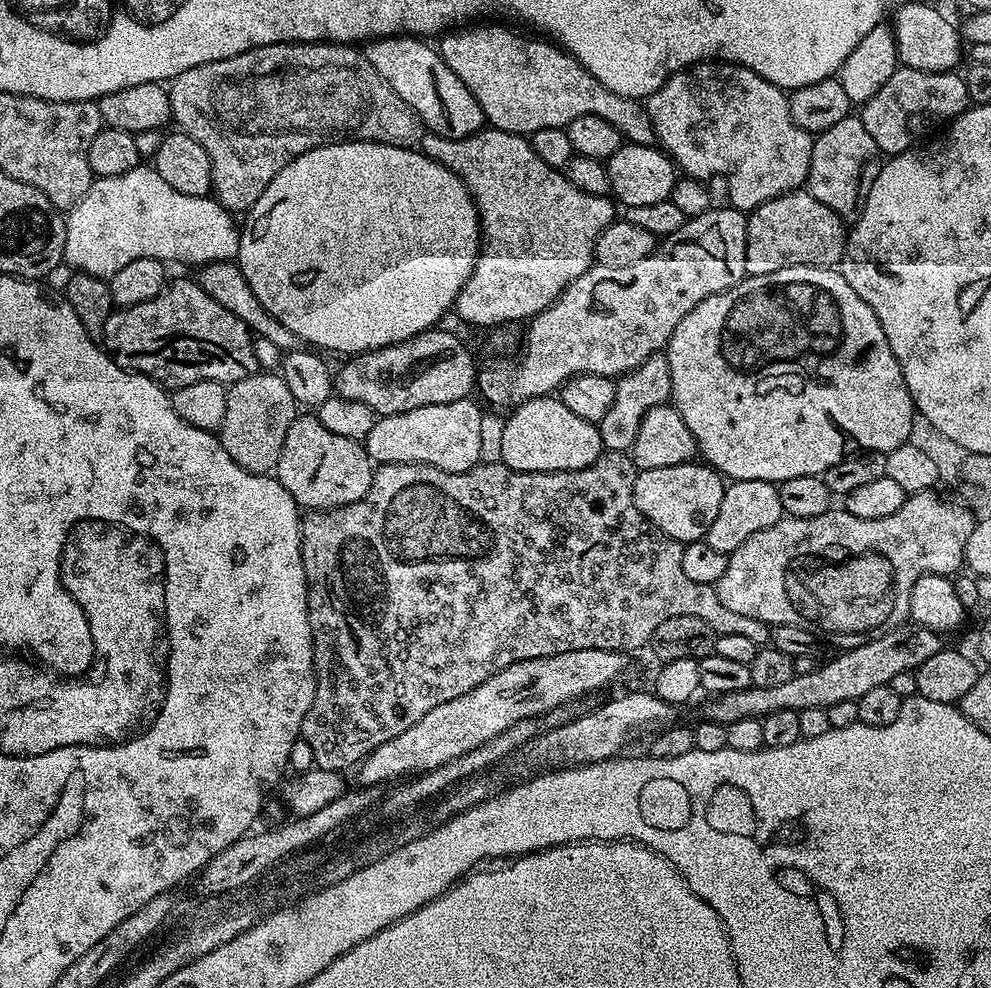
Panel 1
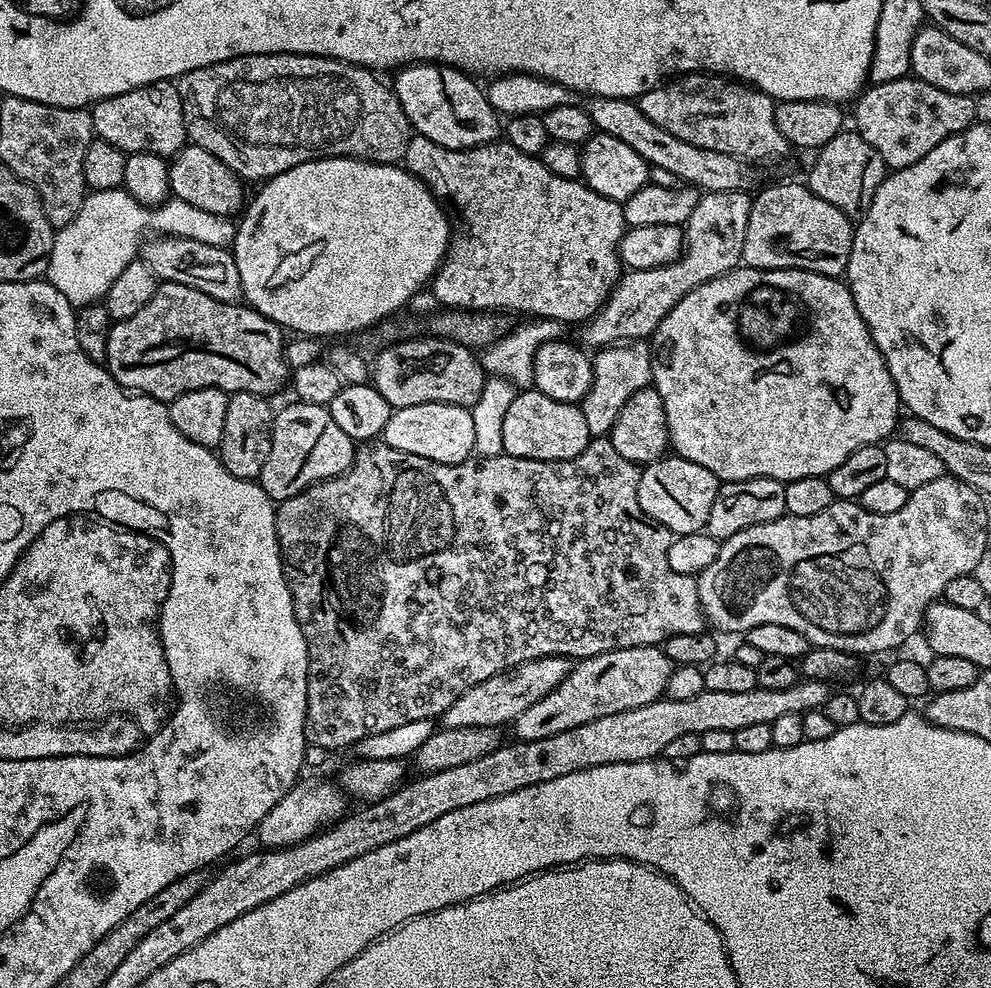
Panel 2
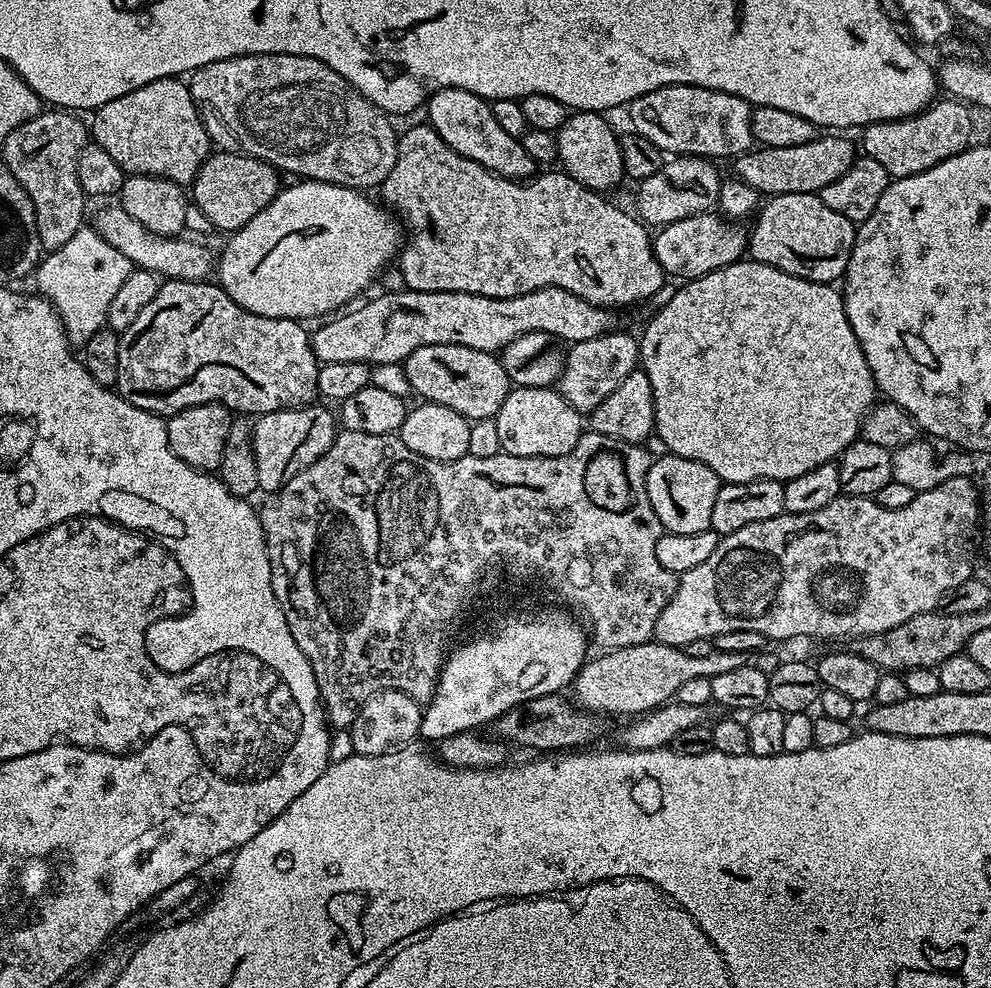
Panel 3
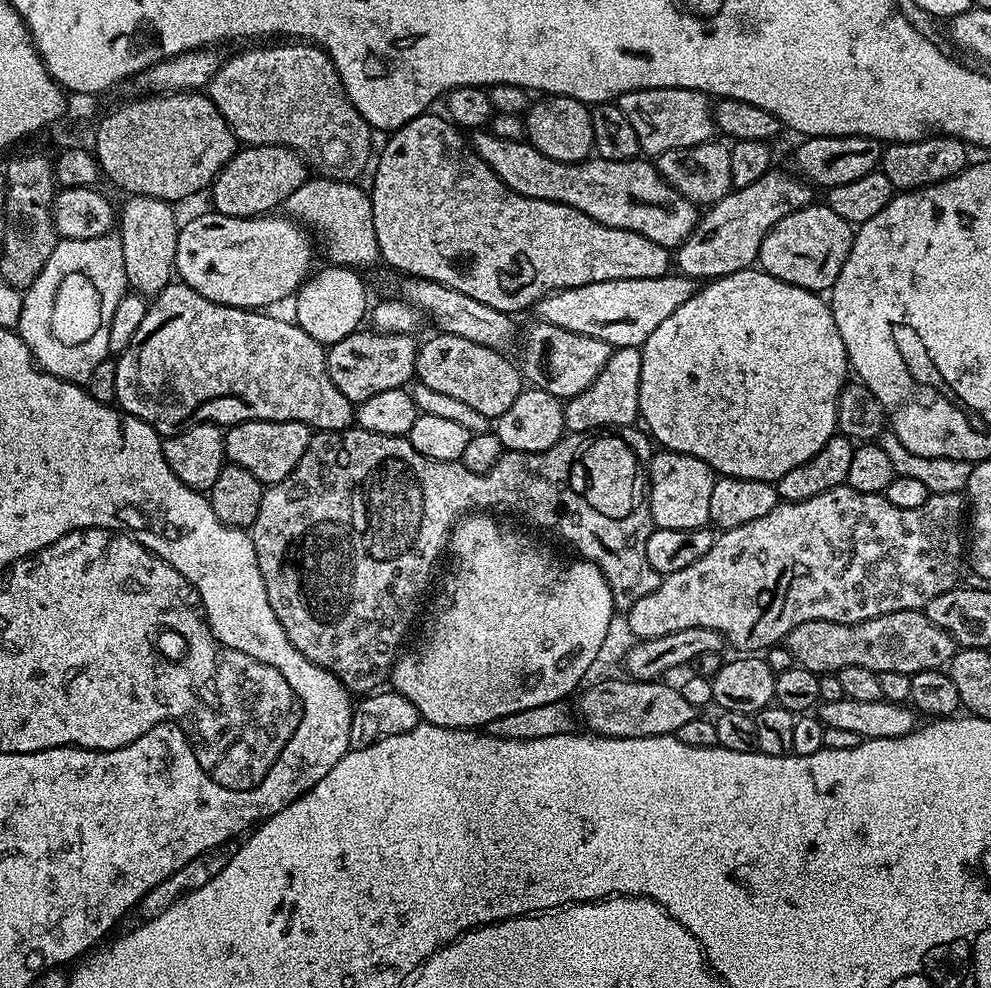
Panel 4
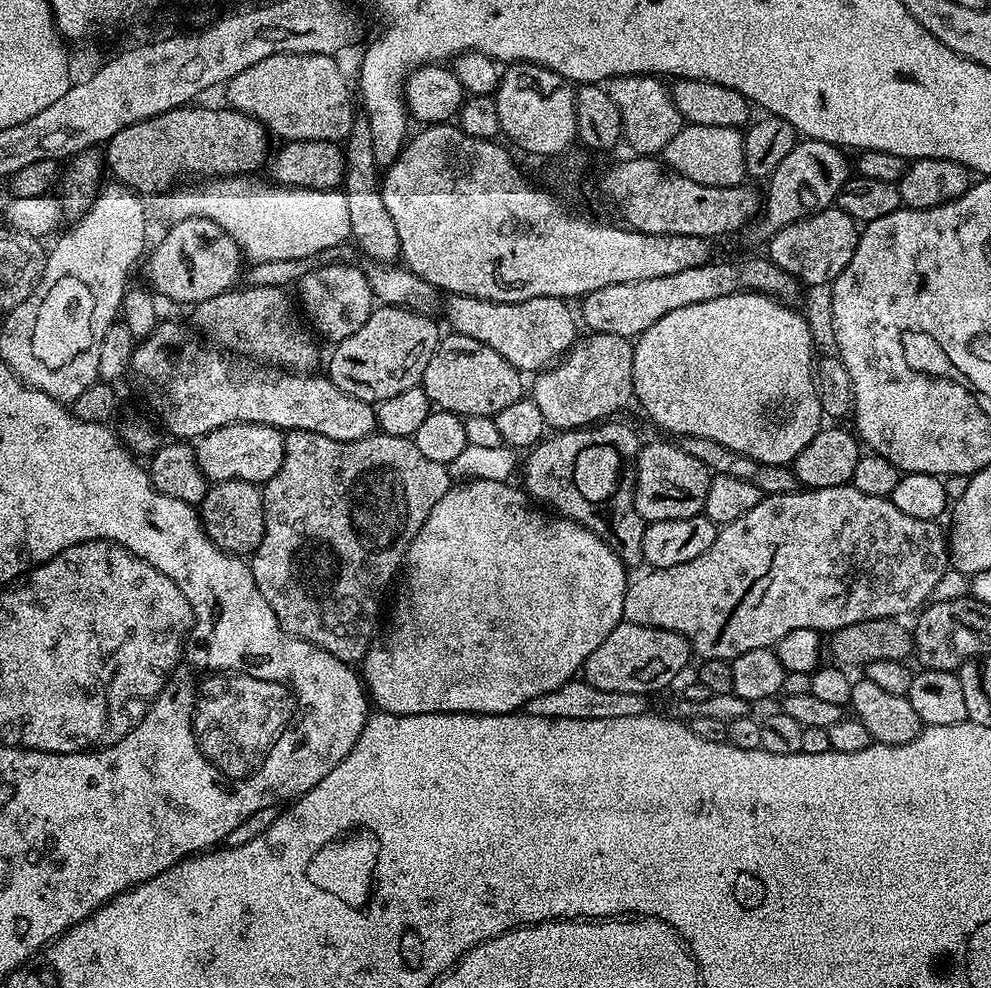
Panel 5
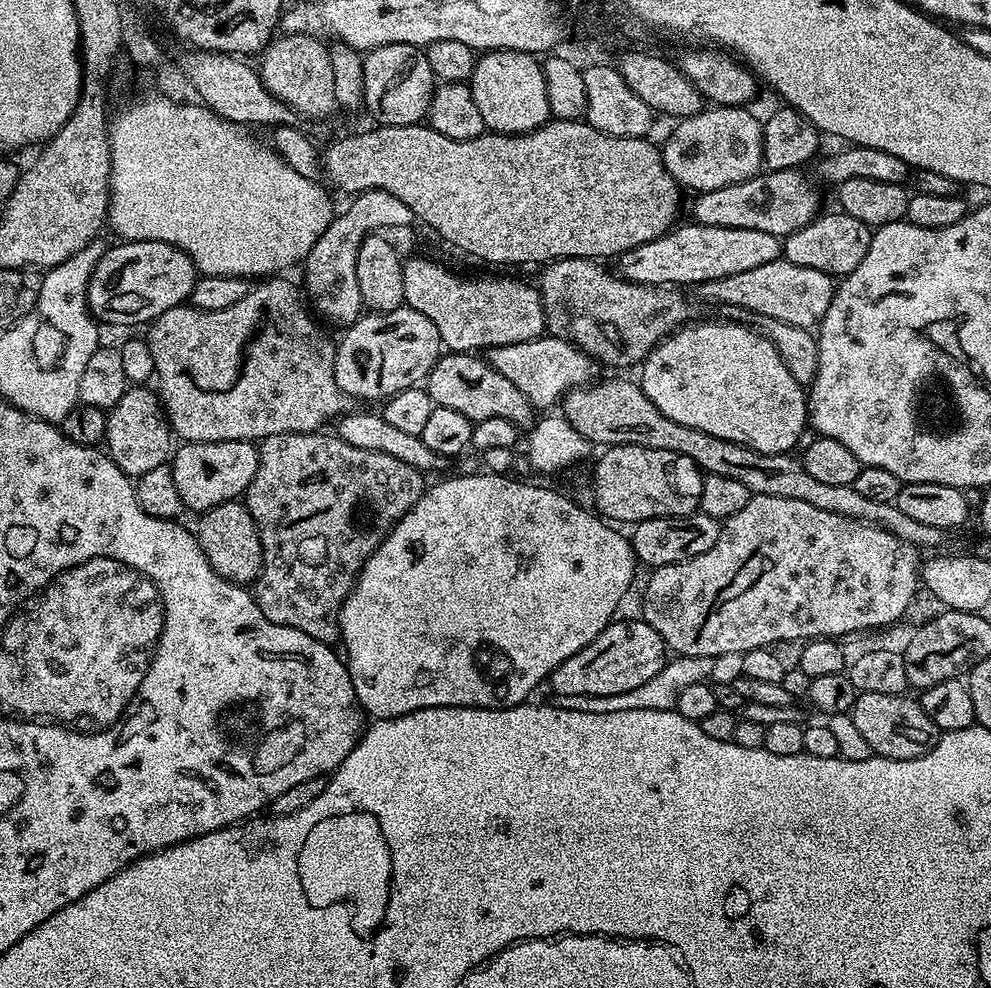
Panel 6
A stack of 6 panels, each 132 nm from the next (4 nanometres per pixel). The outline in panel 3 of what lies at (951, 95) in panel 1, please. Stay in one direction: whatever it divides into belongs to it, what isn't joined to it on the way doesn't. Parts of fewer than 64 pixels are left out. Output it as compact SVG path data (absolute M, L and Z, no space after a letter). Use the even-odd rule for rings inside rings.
M937 98L913 116L904 116L901 120L879 120L863 129L863 155L879 162L892 180L922 174L922 170L930 170L930 166L938 166L938 162L944 162L946 158L969 148L974 140L972 112L969 105L955 98Z

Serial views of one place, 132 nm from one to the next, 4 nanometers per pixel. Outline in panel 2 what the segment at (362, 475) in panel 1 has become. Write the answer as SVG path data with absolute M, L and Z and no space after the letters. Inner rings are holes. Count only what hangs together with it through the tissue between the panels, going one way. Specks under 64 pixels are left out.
M291 403L273 415L270 455L258 477L260 488L273 502L289 500L311 484L341 476L356 456L357 445L334 422L325 405Z

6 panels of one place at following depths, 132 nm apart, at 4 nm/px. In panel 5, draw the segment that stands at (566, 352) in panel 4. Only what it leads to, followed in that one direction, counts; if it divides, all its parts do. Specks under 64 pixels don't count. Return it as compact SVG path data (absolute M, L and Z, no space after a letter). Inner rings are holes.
M452 294L447 297L446 308L447 304L448 320L452 323L451 331L455 335L475 338L477 342L490 346L490 350L502 354L502 358L506 358L506 362L510 362L510 366L519 368L524 374L528 374L528 372L539 374L545 368L551 368L563 357L565 352L572 349L572 345L578 339L578 333L576 333L577 317L574 312L574 317L572 317L571 310L567 308L569 305L558 298L526 298L526 302L494 302L473 296Z

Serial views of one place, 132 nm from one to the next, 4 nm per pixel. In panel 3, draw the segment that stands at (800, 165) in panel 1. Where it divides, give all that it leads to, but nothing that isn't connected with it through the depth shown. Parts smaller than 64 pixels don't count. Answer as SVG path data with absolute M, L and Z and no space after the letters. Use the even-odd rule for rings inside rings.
M671 84L650 90L634 98L626 108L632 119L631 127L642 134L642 138L654 142L661 152L705 158L735 158L753 147L752 110L753 105L734 94L693 84Z

